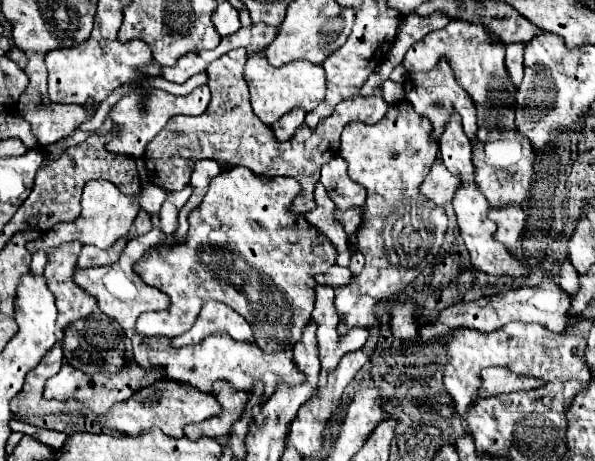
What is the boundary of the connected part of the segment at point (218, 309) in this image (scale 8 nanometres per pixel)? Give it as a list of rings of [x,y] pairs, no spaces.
[[[206,302],[202,306],[202,316],[196,318],[192,330],[184,332],[182,336],[172,338],[172,346],[192,346],[198,344],[200,338],[216,332],[228,332],[234,340],[254,340],[252,328],[248,322],[236,314],[230,306],[224,306],[222,302]]]

